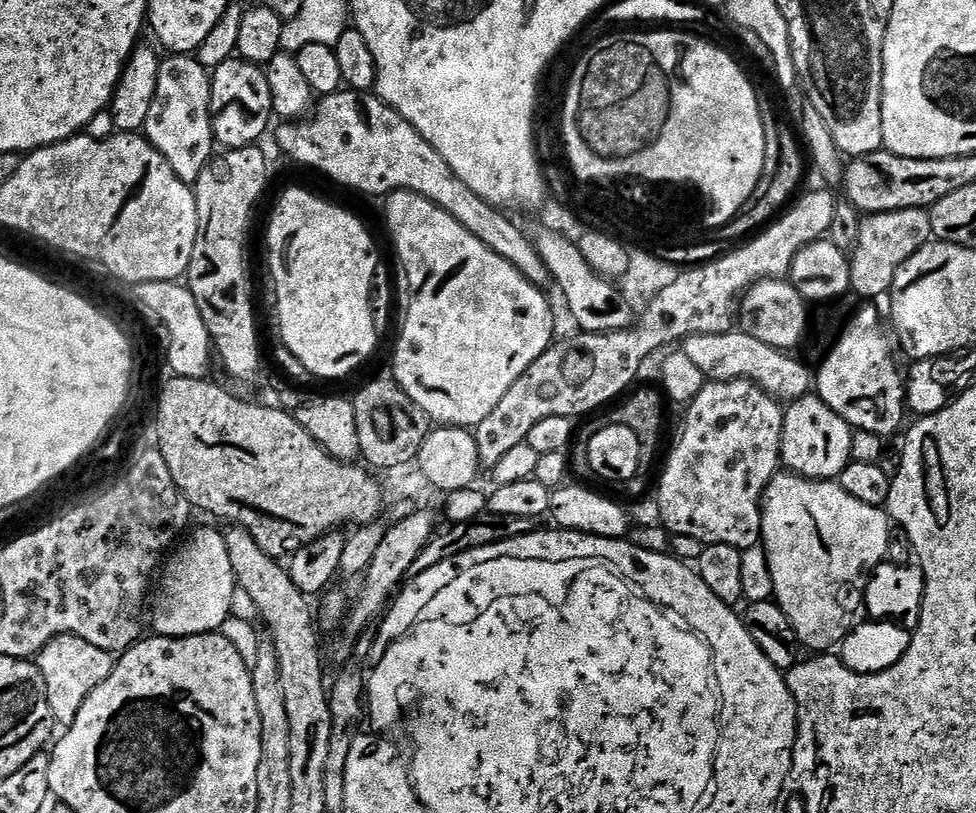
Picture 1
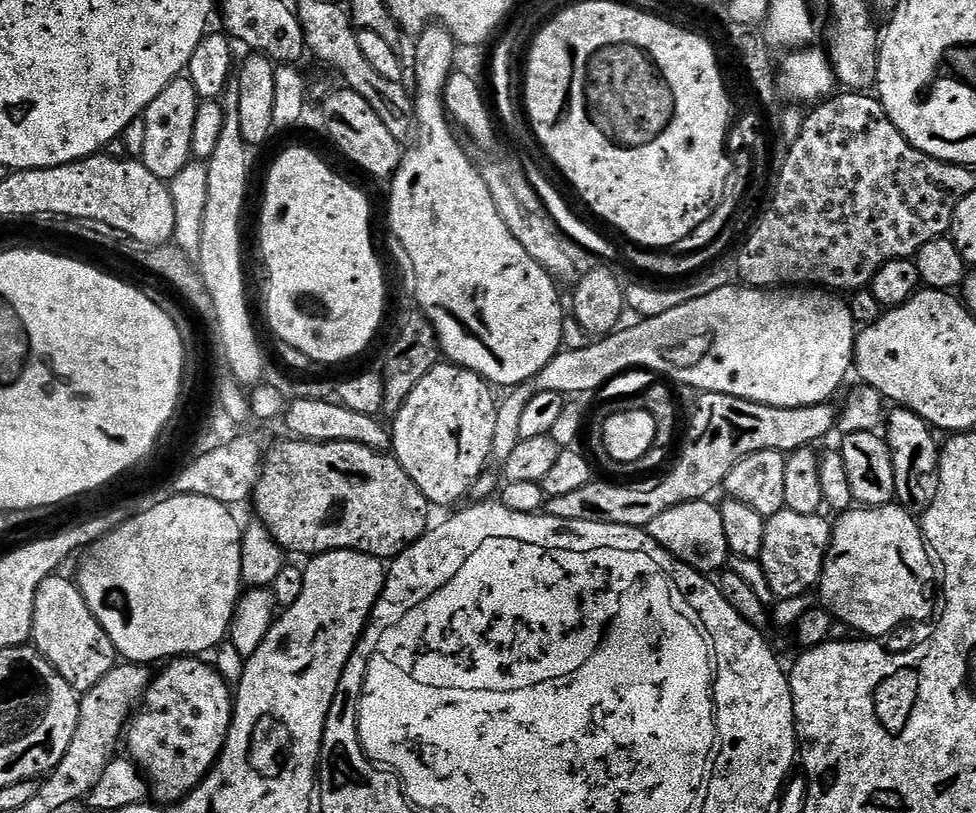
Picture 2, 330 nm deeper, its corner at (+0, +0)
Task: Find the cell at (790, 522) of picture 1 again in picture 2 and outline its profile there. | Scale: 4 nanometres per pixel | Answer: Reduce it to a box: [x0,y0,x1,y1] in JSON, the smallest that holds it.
[818,502,938,638]

